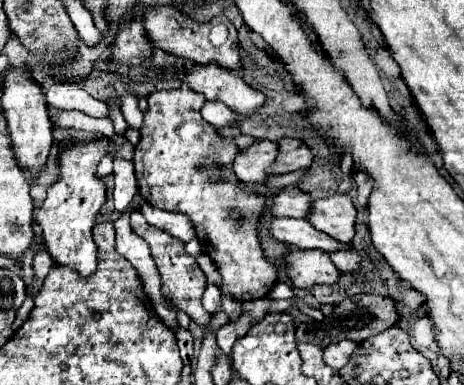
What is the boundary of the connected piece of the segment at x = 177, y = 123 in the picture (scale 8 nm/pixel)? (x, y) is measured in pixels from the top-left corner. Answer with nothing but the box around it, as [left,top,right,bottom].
[132,84,278,304]

